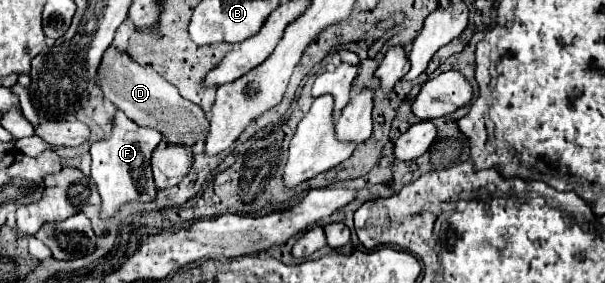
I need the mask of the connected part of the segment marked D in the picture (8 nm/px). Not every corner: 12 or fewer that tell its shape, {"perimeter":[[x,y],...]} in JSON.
{"perimeter":[[107,49],[105,99],[169,143],[205,143],[207,113],[159,73]]}

